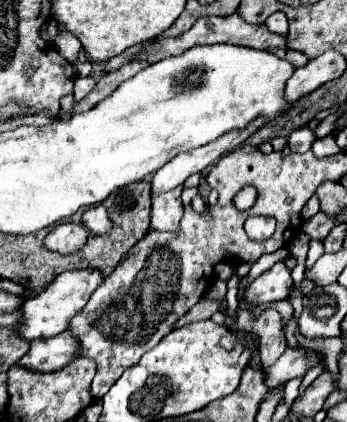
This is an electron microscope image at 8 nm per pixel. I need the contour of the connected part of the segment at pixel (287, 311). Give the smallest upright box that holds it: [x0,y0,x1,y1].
[271,300,293,332]

